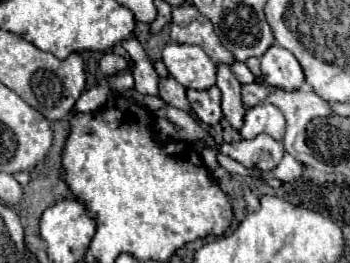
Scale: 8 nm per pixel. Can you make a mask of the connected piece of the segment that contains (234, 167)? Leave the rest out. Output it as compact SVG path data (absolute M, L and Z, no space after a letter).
M218 153L218 163L228 171L228 173L238 173L238 175L260 175L260 173L256 173L256 171L248 171L246 167L242 167L238 161L234 161L234 159L230 159L230 157L226 157L226 155L222 155L222 153Z

